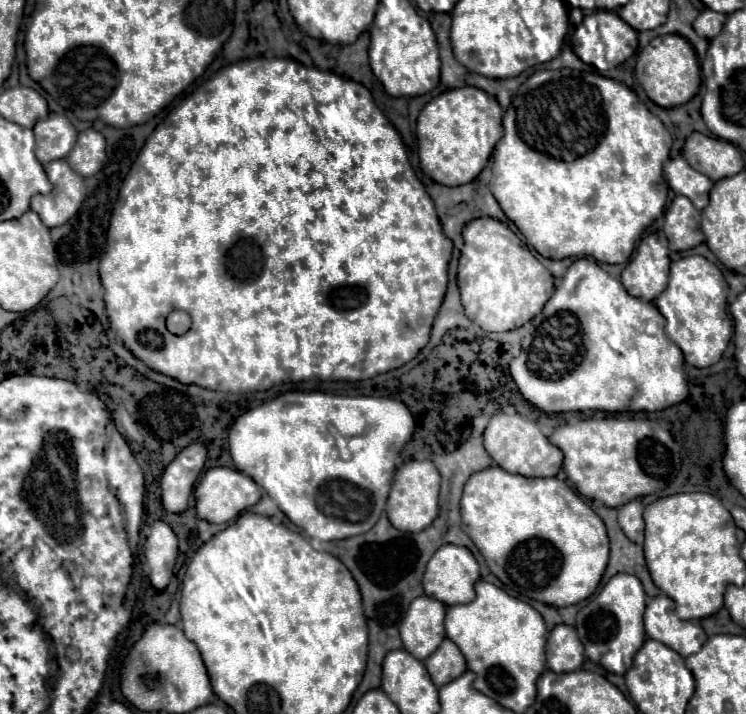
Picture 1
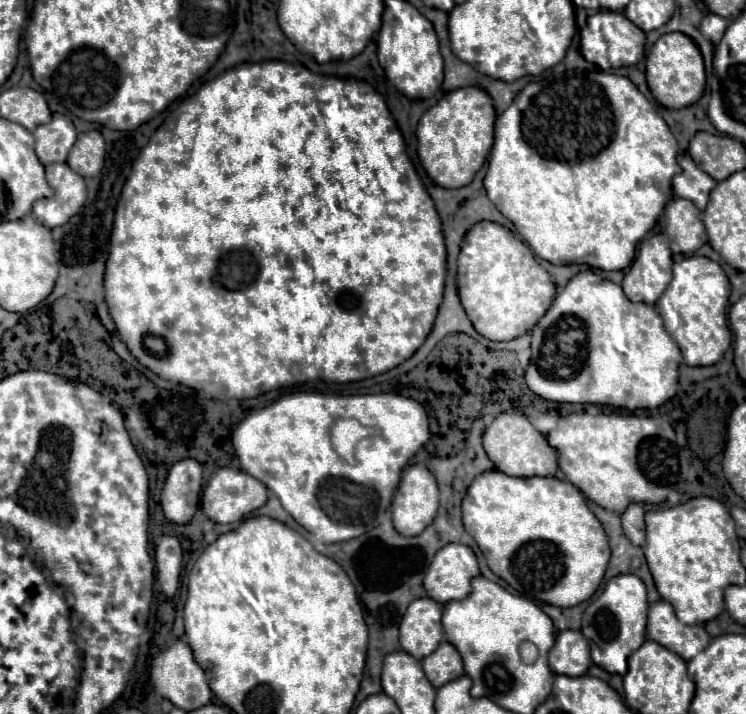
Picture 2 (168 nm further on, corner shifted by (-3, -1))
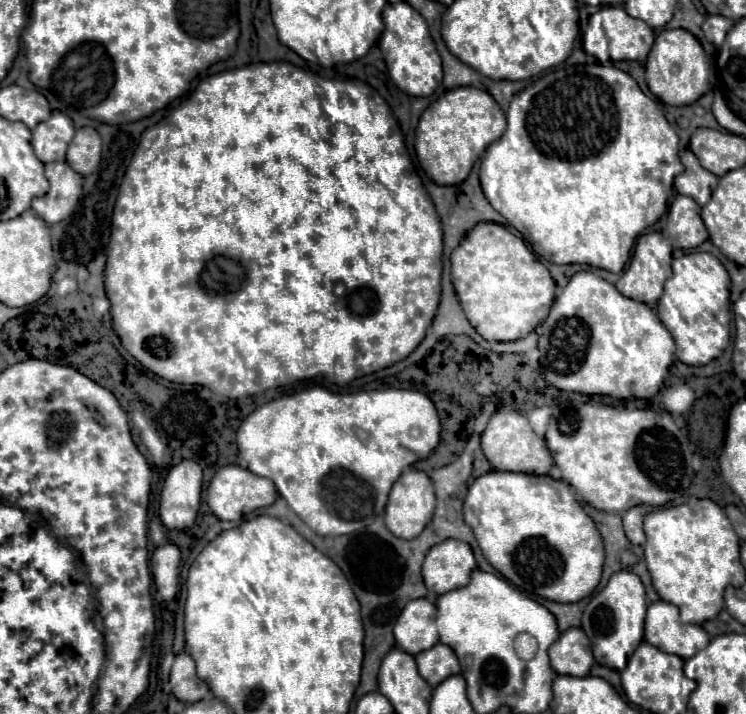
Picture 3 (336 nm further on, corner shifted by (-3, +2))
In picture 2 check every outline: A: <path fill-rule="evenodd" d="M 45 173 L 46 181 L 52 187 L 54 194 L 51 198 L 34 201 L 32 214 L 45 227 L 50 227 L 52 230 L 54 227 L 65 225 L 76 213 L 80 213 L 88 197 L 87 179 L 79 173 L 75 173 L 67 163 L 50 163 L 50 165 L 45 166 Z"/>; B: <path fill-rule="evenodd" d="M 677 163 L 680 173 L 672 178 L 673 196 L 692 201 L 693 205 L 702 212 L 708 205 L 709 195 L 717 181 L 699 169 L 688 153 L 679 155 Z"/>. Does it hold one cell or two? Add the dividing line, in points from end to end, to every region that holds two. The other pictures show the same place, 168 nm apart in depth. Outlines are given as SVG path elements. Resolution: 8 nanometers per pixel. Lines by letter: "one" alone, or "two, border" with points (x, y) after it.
A: one
B: one

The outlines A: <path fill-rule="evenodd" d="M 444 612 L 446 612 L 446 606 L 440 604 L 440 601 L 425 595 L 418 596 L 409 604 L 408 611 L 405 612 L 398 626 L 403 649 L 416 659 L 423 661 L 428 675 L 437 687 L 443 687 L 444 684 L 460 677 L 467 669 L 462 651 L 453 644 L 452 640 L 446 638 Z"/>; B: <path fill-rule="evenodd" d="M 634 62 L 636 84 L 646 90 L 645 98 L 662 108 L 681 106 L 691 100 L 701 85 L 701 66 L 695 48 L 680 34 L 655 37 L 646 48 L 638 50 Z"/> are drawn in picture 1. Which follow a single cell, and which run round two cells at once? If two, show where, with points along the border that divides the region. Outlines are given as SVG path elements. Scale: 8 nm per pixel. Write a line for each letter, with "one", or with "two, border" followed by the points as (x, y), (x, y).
A: two, border (445, 637), (431, 654), (422, 660)
B: one

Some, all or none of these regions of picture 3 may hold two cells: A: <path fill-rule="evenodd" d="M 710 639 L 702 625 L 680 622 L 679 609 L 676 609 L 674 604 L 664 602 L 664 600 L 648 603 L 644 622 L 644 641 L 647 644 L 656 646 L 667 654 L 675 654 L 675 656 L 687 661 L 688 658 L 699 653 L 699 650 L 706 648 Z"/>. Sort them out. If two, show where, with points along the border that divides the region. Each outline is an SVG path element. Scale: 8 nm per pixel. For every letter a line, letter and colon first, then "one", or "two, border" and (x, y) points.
A: one

